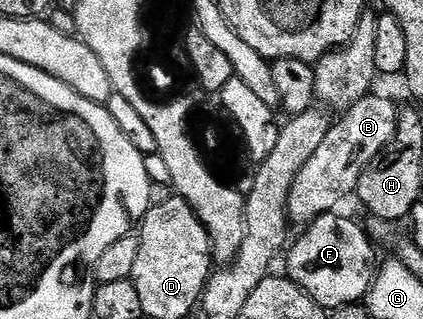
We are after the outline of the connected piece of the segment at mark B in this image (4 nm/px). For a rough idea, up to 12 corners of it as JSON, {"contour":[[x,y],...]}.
{"contour":[[359,99],[303,163],[287,216],[304,227],[352,198],[391,143],[399,105]]}

